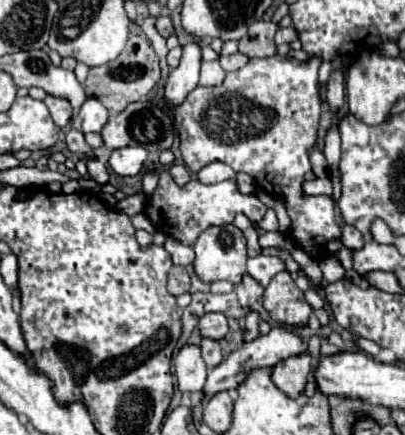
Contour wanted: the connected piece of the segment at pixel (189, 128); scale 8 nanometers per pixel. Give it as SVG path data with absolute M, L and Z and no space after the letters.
M289 55L253 57L249 63L215 87L195 87L183 103L173 105L159 91L153 101L167 105L179 125L181 155L193 173L211 161L223 161L237 173L243 171L269 195L285 201L291 217L291 239L301 247L325 247L329 239L341 237L335 223L333 199L327 195L305 197L301 193L303 175L311 169L307 151L315 147L321 113L317 69L319 57L297 61Z

